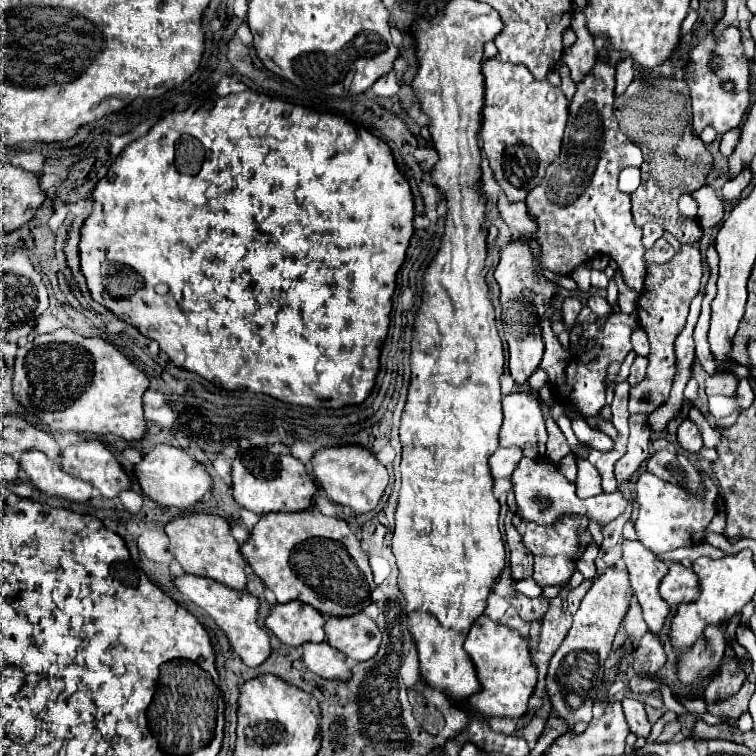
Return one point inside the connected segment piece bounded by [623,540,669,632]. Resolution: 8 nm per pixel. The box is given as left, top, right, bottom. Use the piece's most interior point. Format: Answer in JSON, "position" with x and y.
{"position":[645,570]}

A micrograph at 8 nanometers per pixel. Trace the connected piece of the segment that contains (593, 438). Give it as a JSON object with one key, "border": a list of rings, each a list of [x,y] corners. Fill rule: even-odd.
{"border":[[[571,416],[571,424],[573,424],[573,432],[575,432],[575,436],[577,436],[579,442],[589,444],[591,448],[601,450],[601,452],[609,452],[609,450],[613,450],[615,442],[613,442],[607,434],[603,434],[603,432],[599,432],[599,430],[591,428],[583,418],[579,418],[579,416]]]}

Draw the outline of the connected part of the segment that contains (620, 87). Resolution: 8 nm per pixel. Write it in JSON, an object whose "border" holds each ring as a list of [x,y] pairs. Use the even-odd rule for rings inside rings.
{"border":[[[619,62],[617,64],[617,86],[615,86],[615,96],[621,96],[623,90],[633,82],[635,78],[635,68],[633,62]]]}

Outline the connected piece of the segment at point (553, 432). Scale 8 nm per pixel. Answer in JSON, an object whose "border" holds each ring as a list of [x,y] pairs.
{"border":[[[553,418],[545,420],[545,424],[547,424],[547,434],[549,434],[545,456],[549,458],[549,462],[557,464],[561,458],[565,458],[565,456],[571,452],[571,448],[569,448],[569,444],[567,444],[565,434],[561,432],[561,428],[557,426],[557,422],[555,422]]]}

